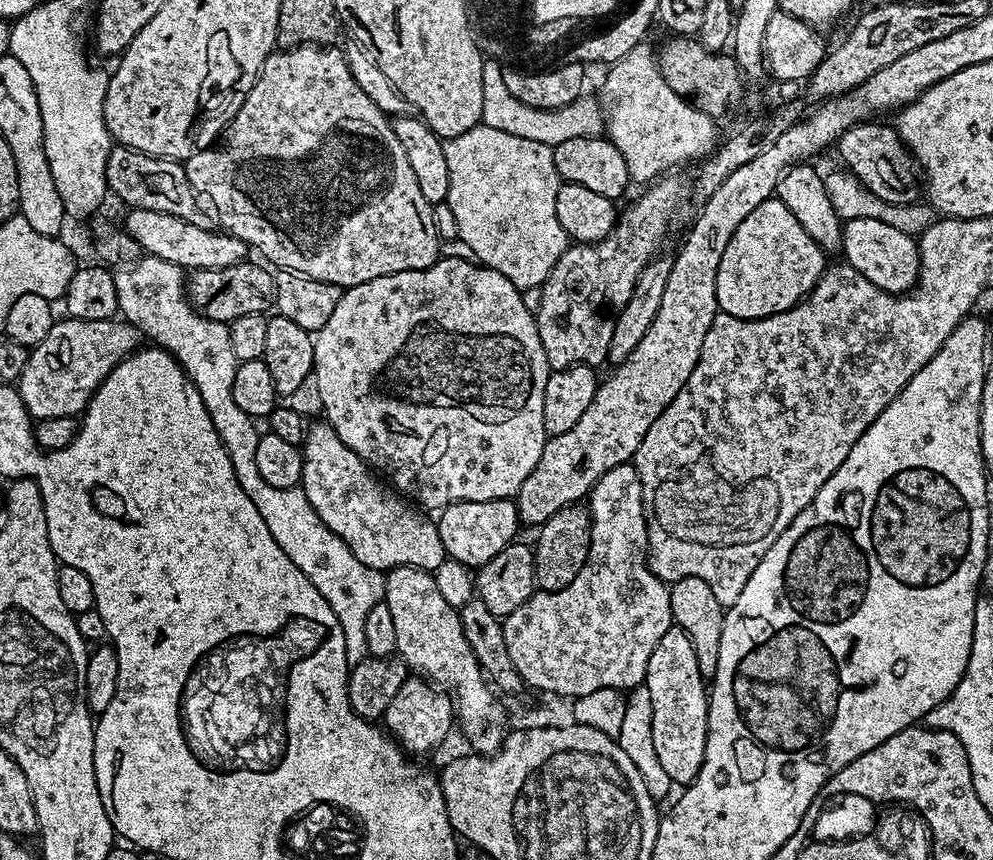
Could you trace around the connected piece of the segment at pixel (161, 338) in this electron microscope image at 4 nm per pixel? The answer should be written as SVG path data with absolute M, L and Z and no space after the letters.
M141 255L140 260L136 264L120 266L112 272L114 278L114 290L118 294L118 312L127 323L132 324L145 337L153 336L155 343L160 346L172 346L168 344L176 344L174 347L174 355L177 360L186 361L186 371L196 384L196 389L202 394L204 405L206 406L206 414L210 414L210 422L214 422L214 430L218 430L218 438L222 438L226 454L230 454L230 462L234 466L234 474L238 478L238 482L242 486L242 490L246 490L246 498L250 498L250 502L254 502L254 506L258 506L258 514L262 514L262 522L266 522L266 527L270 530L270 534L274 534L274 542L278 542L278 546L282 546L282 554L286 554L286 558L290 558L290 562L294 562L294 566L298 566L298 570L302 570L302 574L306 574L306 578L310 578L310 582L314 582L314 586L318 586L318 594L322 594L322 598L326 598L326 602L330 602L330 610L334 610L334 618L338 618L338 626L342 626L342 634L346 638L346 658L349 665L357 664L358 661L368 656L366 650L366 642L364 641L364 627L366 626L366 614L370 614L370 610L374 610L376 604L381 603L384 598L384 577L385 573L379 568L371 568L362 562L358 562L358 558L354 558L354 554L350 550L350 546L346 546L346 542L342 542L342 538L338 538L338 534L334 534L322 522L322 518L318 518L318 514L314 510L314 506L310 506L310 502L306 498L303 487L279 488L278 486L270 486L266 482L262 482L262 474L258 474L258 466L254 463L254 450L258 450L258 442L261 433L256 432L257 421L253 417L246 414L246 410L242 410L234 403L234 370L238 363L234 350L230 350L230 330L228 324L223 324L217 320L211 320L205 316L201 316L186 299L186 272L185 269L174 266L174 262L166 262L157 256Z

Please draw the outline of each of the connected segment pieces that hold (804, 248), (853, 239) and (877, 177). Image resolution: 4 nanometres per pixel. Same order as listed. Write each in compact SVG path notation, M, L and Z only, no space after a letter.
M767 200L758 206L758 210L750 210L750 214L746 214L742 226L734 230L734 238L730 238L730 246L726 246L722 254L722 262L718 266L718 309L743 320L773 316L775 312L800 303L819 282L825 267L824 249L814 242L814 238L810 238L810 234L806 234L806 230L802 230L802 222L798 222L798 218L794 218L794 214L790 214L780 200Z
M854 218L844 224L843 259L862 278L870 278L874 286L884 292L903 294L916 287L916 277L920 266L920 246L913 237L902 230L894 230L886 222L878 222L878 218Z
M865 122L863 124L855 124L850 126L850 130L846 130L836 141L835 151L840 151L840 160L847 171L854 173L858 179L866 186L866 190L870 190L874 194L878 194L878 198L882 198L882 202L890 202L891 204L911 204L917 199L916 196L921 195L922 184L918 179L918 165L912 158L912 153L902 142L902 138L896 133L895 127L889 123L872 124L876 122Z

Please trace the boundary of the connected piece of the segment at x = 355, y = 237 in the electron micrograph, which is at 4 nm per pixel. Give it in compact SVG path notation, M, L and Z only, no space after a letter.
M301 44L291 50L274 50L266 58L264 68L252 89L243 94L240 109L233 114L224 137L213 148L193 151L191 158L184 164L184 169L192 191L197 197L204 199L205 196L212 203L216 220L220 223L217 225L223 231L242 238L255 251L257 248L269 260L269 265L277 264L277 269L301 272L304 276L336 284L341 290L347 290L362 282L388 276L392 272L429 268L441 255L442 244L436 235L433 205L428 204L426 198L422 198L422 190L418 190L418 178L414 178L414 169L406 158L406 150L402 150L402 142L398 142L398 137L394 134L392 120L382 110L378 110L378 106L370 102L370 98L366 98L358 82L354 82L354 74L350 74L345 53L338 49L336 46Z

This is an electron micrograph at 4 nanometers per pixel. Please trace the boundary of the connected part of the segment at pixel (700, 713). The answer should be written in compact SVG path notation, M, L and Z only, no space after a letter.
M673 626L662 634L662 642L650 654L644 684L650 690L650 706L654 706L654 750L662 770L670 774L673 785L687 786L698 778L706 754L708 733L708 694L706 678L698 670L698 654L690 646L690 638L682 629Z

